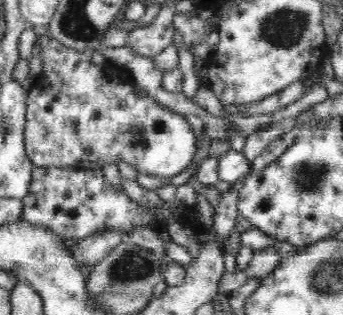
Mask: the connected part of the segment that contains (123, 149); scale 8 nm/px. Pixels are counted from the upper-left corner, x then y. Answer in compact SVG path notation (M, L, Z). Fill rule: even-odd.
M41 39L41 52L43 52L43 83L41 85L34 84L33 87L28 91L26 99L26 113L27 119L25 121L24 129L24 142L27 152L27 157L33 162L34 166L38 168L87 168L97 169L97 167L103 167L105 161L115 161L117 157L125 159L127 164L133 165L147 173L147 175L159 175L159 177L167 177L170 179L173 175L181 173L183 169L187 169L193 161L193 157L197 151L196 141L197 138L192 132L191 125L189 125L184 116L179 113L175 113L171 109L165 108L163 105L159 105L154 99L147 99L145 93L133 85L127 83L119 83L119 77L113 69L105 67L105 63L93 63L91 61L91 53L80 52L77 50L71 51L71 48L63 47L60 41L55 39Z

